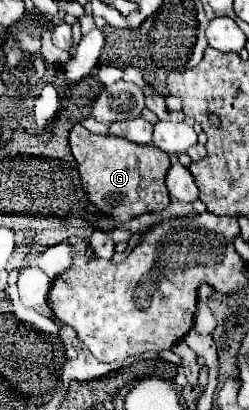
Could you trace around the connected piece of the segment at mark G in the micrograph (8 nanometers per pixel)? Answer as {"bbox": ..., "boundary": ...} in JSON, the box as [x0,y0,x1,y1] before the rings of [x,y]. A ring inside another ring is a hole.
{"bbox":[70,124,170,222],"boundary":[[[76,124],[70,130],[70,150],[74,154],[74,158],[78,160],[78,172],[82,178],[82,186],[86,186],[86,198],[96,204],[106,216],[112,216],[120,222],[128,222],[144,212],[156,212],[156,210],[164,210],[170,204],[170,196],[168,196],[168,188],[164,184],[166,174],[170,170],[170,156],[158,147],[152,145],[138,146],[132,144],[124,138],[116,138],[116,136],[98,136],[88,132],[82,124]]]}

